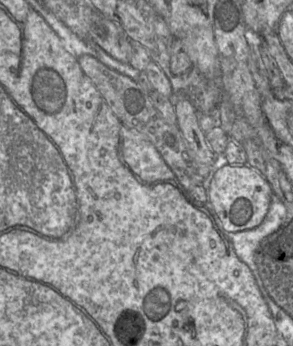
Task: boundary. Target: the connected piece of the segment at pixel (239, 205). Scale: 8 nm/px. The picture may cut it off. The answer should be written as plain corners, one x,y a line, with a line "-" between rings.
223,164
208,184
208,205
225,232
256,228
264,220
272,199
272,188
265,177
247,164

